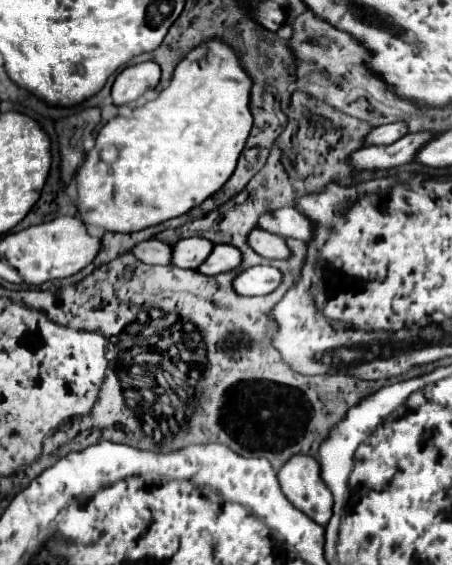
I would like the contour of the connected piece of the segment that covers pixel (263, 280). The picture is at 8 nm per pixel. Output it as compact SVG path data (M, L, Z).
M253 266L243 270L233 280L233 288L237 294L243 294L243 296L265 296L265 294L271 294L281 280L283 280L283 274L277 268Z

